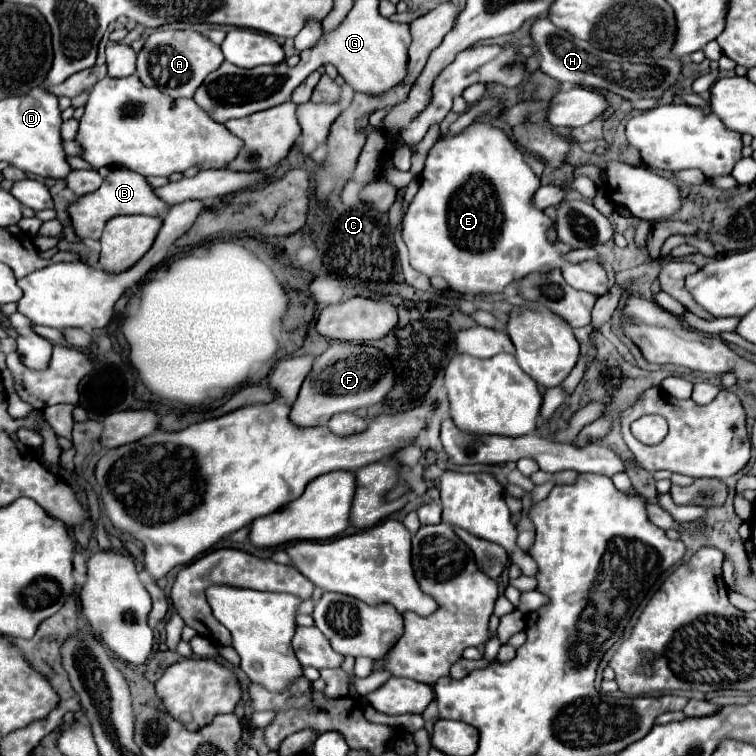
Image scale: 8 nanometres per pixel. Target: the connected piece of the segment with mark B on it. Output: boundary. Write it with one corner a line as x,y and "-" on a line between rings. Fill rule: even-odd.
114,168
106,178
104,178
104,184
88,194
88,196
82,196
76,204
72,204
68,208
70,212
70,218
72,218
72,224
74,224
74,230
80,238
94,238
98,240
100,234
102,234
102,228
104,224
112,218
112,216
120,216
120,214
144,214
144,216
156,216
156,218
162,218
166,214
170,206
164,204
164,200
160,200
154,192
154,188
148,184
148,180
132,170
124,170
124,168

